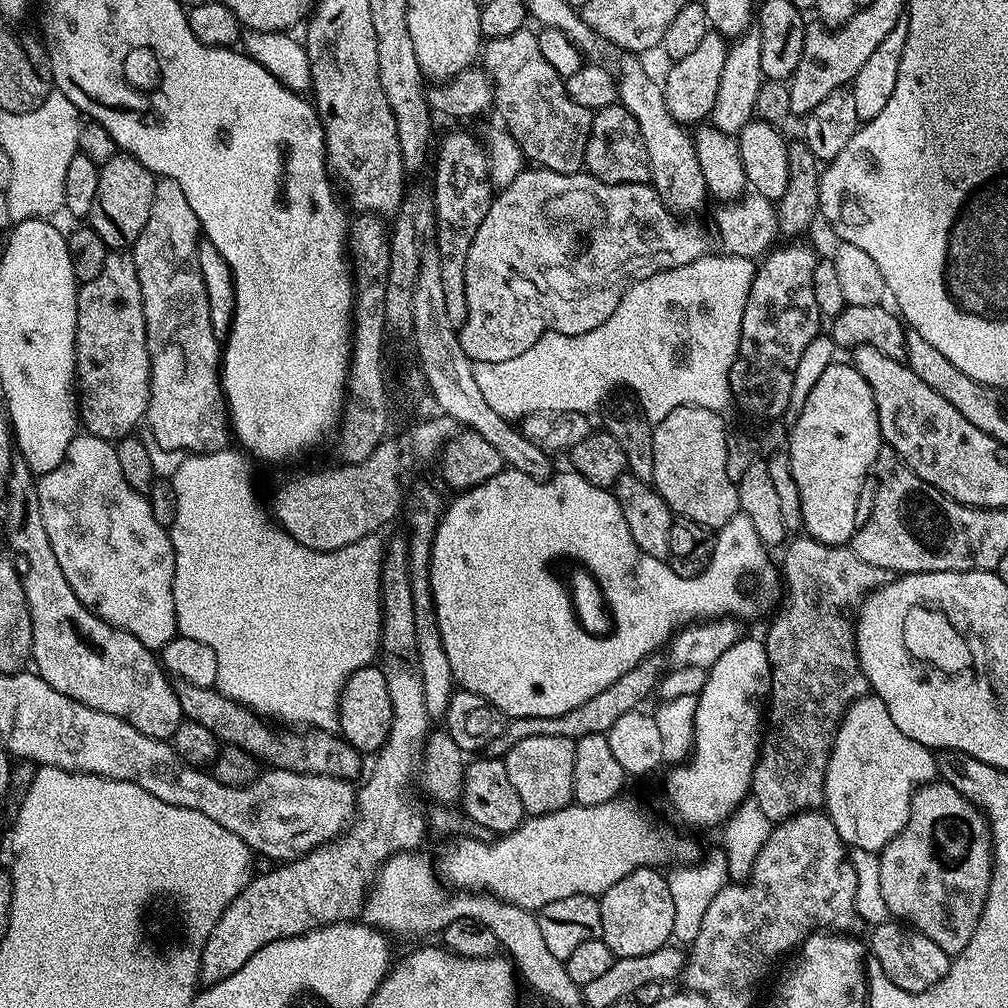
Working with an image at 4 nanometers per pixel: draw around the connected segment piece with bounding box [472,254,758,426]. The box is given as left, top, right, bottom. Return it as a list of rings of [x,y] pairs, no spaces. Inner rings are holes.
[[[706,254],[702,258],[686,262],[684,266],[662,270],[650,278],[636,281],[631,288],[626,290],[622,302],[618,302],[618,310],[614,310],[614,314],[610,314],[610,318],[606,318],[606,322],[602,322],[602,326],[594,326],[594,330],[586,330],[586,334],[574,334],[571,336],[561,332],[548,332],[542,338],[538,338],[538,342],[534,342],[534,346],[530,346],[530,350],[525,350],[524,353],[518,354],[518,358],[510,358],[506,362],[473,363],[474,382],[478,382],[478,390],[482,390],[482,398],[486,398],[486,402],[490,402],[490,406],[494,410],[498,410],[498,414],[505,416],[509,422],[519,422],[525,416],[535,412],[574,410],[575,412],[592,414],[592,411],[611,394],[612,387],[615,384],[621,384],[622,387],[629,388],[633,392],[631,395],[634,397],[643,419],[647,420],[649,425],[652,426],[662,422],[662,418],[666,418],[666,414],[670,414],[670,410],[680,408],[684,404],[723,413],[725,411],[724,407],[733,403],[732,391],[730,390],[730,370],[734,366],[736,355],[740,349],[742,314],[746,314],[746,298],[750,298],[750,286],[756,277],[758,264],[750,256],[719,255]]]

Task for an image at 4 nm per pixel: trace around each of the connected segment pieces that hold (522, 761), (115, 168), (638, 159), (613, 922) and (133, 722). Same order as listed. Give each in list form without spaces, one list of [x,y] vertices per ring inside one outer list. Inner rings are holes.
[[[539,736],[522,738],[522,742],[504,753],[506,775],[510,777],[518,798],[522,798],[522,806],[529,817],[545,816],[573,803],[575,749],[576,741],[570,738]]]
[[[118,154],[110,162],[100,165],[98,194],[94,194],[94,206],[90,213],[90,227],[106,242],[109,250],[128,250],[135,244],[138,234],[150,218],[150,206],[154,206],[154,190],[157,177],[133,156]]]
[[[617,102],[595,109],[592,129],[584,155],[584,168],[607,184],[647,184],[650,180],[648,155],[638,130],[638,122],[630,110]]]
[[[639,868],[622,882],[614,882],[610,890],[606,890],[598,898],[602,910],[602,934],[600,939],[610,946],[613,957],[638,958],[638,954],[654,954],[654,950],[665,947],[673,939],[674,930],[674,897],[670,894],[668,877],[663,871],[656,868]]]
[[[19,454],[13,455],[8,489],[2,494],[4,536],[12,547],[11,555],[18,561],[20,581],[26,590],[26,600],[30,606],[30,622],[34,622],[31,663],[35,671],[46,683],[54,686],[58,694],[66,694],[102,714],[114,714],[130,722],[130,726],[142,730],[142,734],[150,738],[171,741],[182,719],[173,681],[153,649],[142,646],[142,642],[138,642],[134,634],[115,628],[114,625],[98,618],[80,601],[78,594],[70,590],[70,582],[66,582],[62,566],[58,566],[58,557],[50,546],[50,538],[46,538],[46,526],[42,522],[42,510],[38,506],[36,481],[37,477],[26,466],[22,457]]]

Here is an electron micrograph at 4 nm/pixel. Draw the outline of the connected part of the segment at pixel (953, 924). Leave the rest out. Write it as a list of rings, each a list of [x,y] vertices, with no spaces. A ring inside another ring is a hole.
[[[943,782],[921,784],[916,793],[912,795],[910,818],[906,822],[906,826],[878,855],[880,857],[880,877],[882,878],[882,898],[886,898],[889,913],[897,921],[926,934],[926,938],[930,938],[930,942],[942,946],[942,950],[949,958],[955,958],[960,955],[962,950],[966,950],[966,942],[970,942],[970,938],[974,938],[974,930],[982,918],[982,910],[986,906],[986,894],[990,890],[990,878],[992,877],[992,831],[988,828],[988,819],[984,817],[983,812],[976,805],[971,804],[964,797],[964,793],[954,790],[954,786]]]

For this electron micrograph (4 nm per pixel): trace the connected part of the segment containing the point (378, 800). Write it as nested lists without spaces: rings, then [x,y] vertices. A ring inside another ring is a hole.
[[[401,534],[393,540],[389,539],[384,553],[384,562],[380,565],[380,603],[382,619],[380,622],[380,647],[382,655],[378,667],[386,678],[386,690],[390,690],[390,706],[392,707],[392,725],[388,735],[388,743],[375,753],[372,773],[364,785],[359,785],[356,794],[356,815],[346,831],[337,836],[330,844],[309,852],[299,860],[289,860],[279,866],[272,866],[265,876],[257,875],[249,880],[247,886],[226,906],[222,918],[218,918],[218,926],[206,938],[202,958],[200,959],[200,984],[207,986],[222,982],[222,978],[230,978],[234,970],[238,970],[262,946],[270,942],[278,942],[286,938],[301,936],[313,932],[315,928],[325,928],[328,924],[352,922],[364,911],[364,901],[374,877],[381,864],[394,852],[416,850],[421,847],[426,832],[426,808],[416,804],[416,796],[412,793],[412,779],[417,779],[418,769],[424,759],[424,744],[430,731],[430,717],[426,710],[426,694],[422,690],[422,678],[416,662],[416,635],[414,634],[414,598],[410,590],[410,570],[408,569],[408,538]]]

